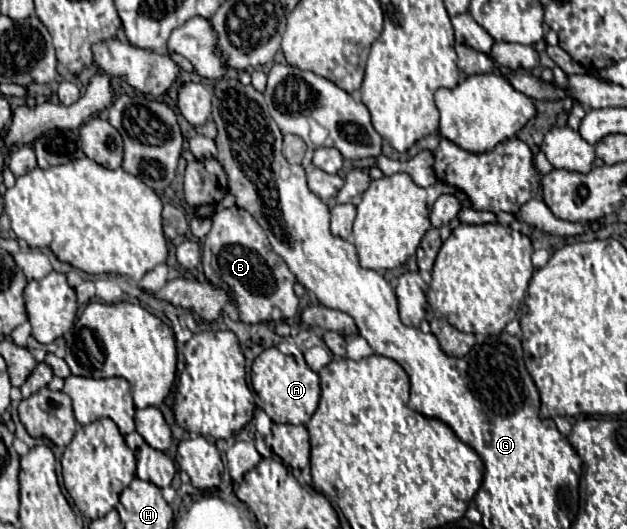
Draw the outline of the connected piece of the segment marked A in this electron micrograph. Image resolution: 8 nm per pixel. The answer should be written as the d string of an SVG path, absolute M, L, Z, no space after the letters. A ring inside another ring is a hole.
M283 341L280 346L262 352L252 364L252 388L258 394L256 406L264 410L272 422L286 424L308 424L318 408L320 400L320 380L318 374L306 364L302 351L296 344Z

